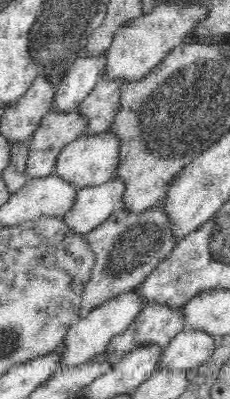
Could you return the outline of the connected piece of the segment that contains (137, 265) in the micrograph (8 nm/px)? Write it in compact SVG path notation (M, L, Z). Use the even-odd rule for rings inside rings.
M162 201L151 210L143 212L143 214L129 214L121 206L118 206L111 213L111 217L83 236L94 254L94 263L82 290L81 302L76 311L76 319L85 318L91 310L118 297L119 294L134 291L138 284L167 256L167 253L175 244L170 238L168 226L164 224L165 222L166 217L162 212Z

